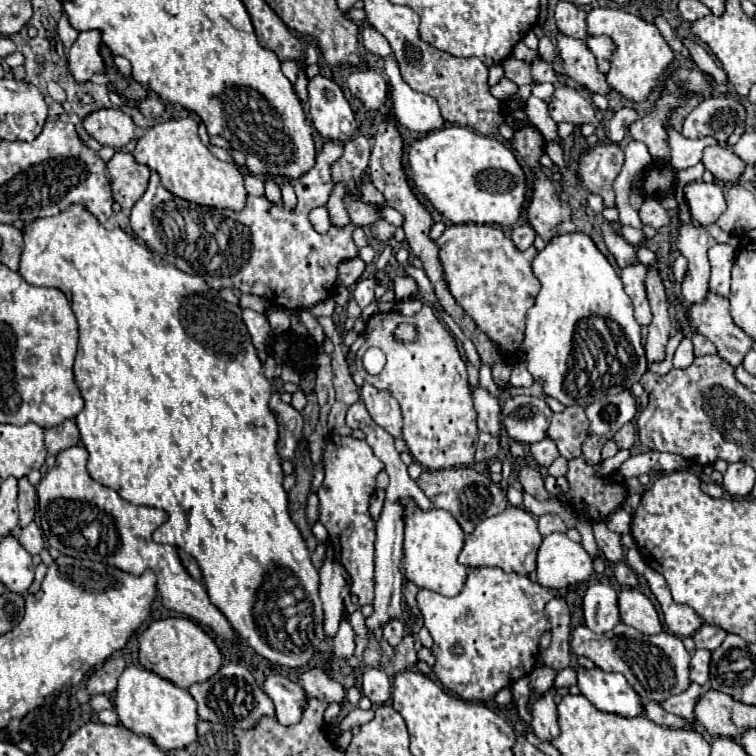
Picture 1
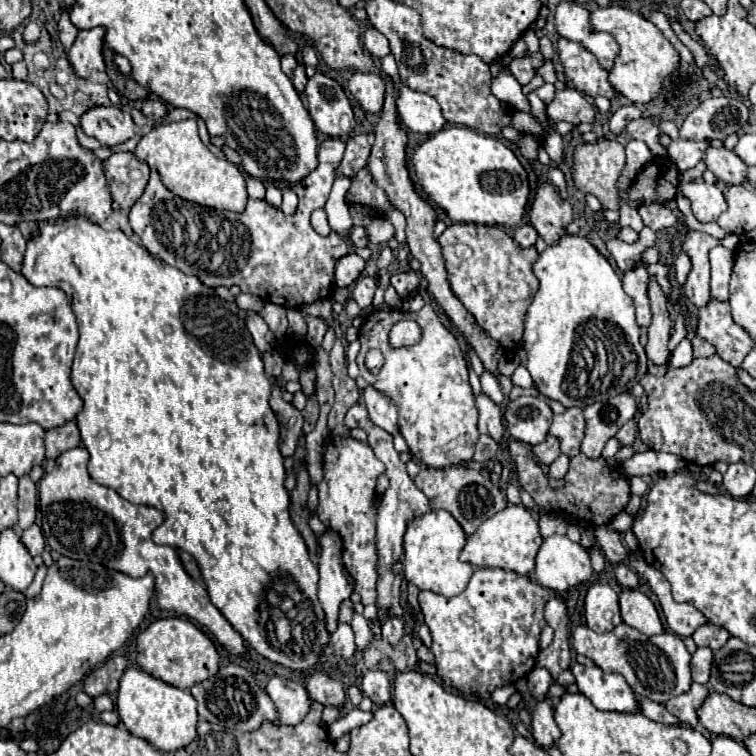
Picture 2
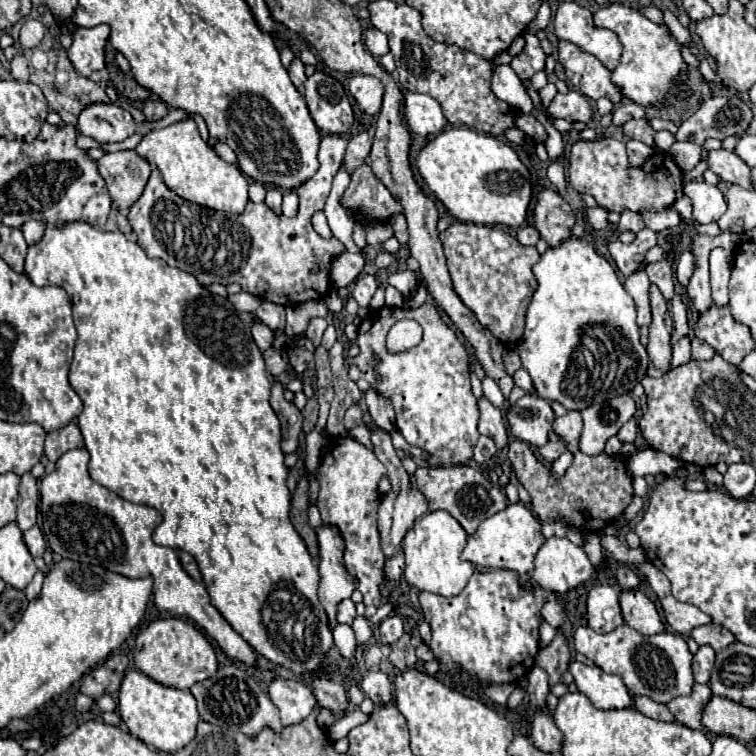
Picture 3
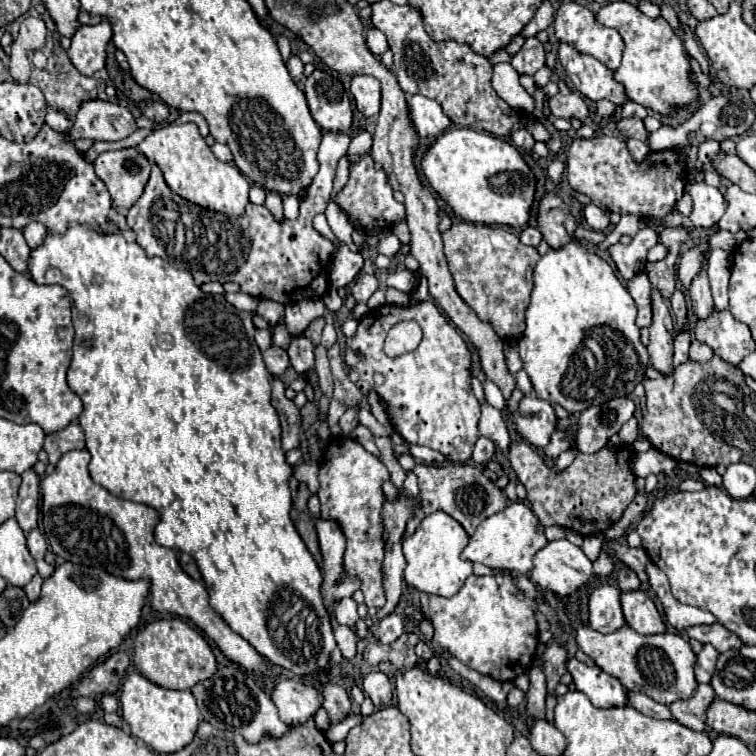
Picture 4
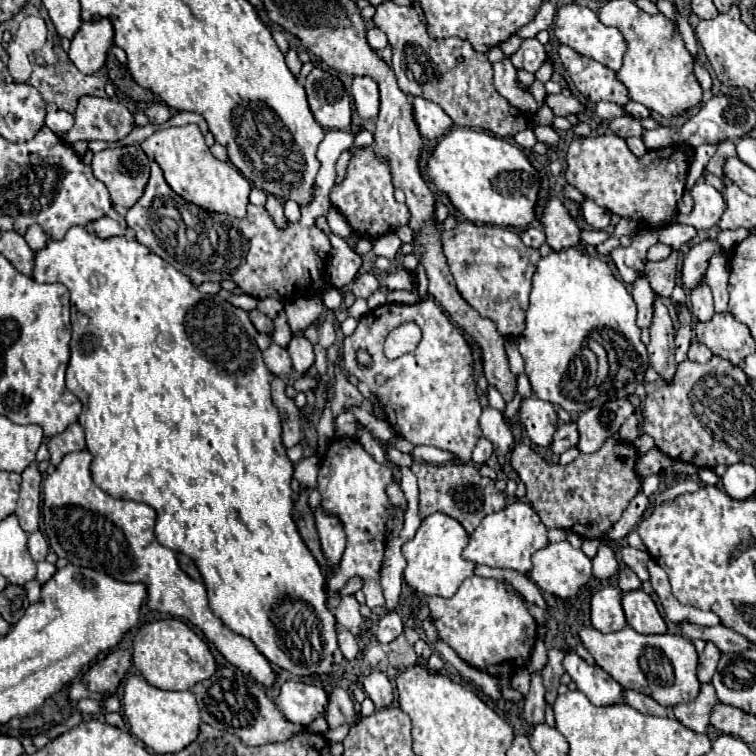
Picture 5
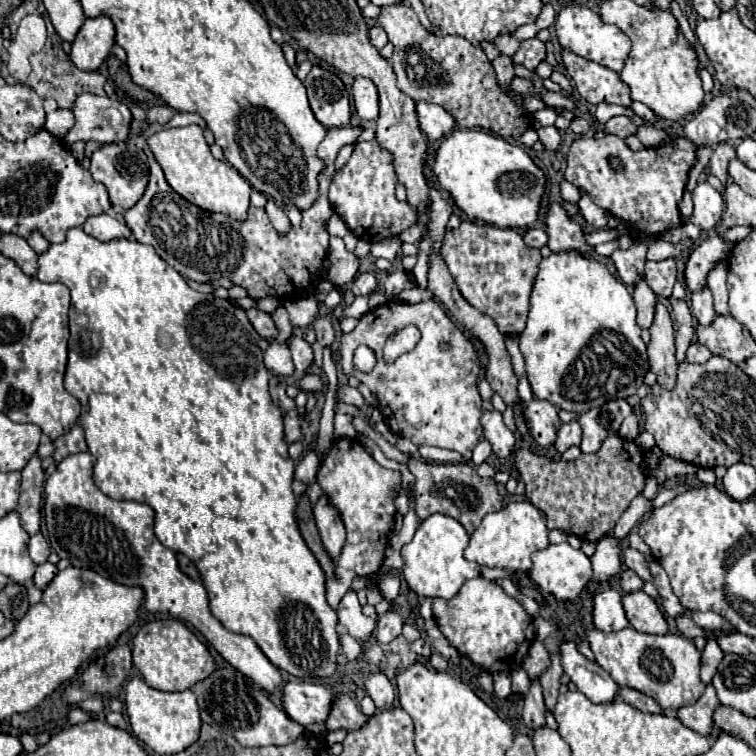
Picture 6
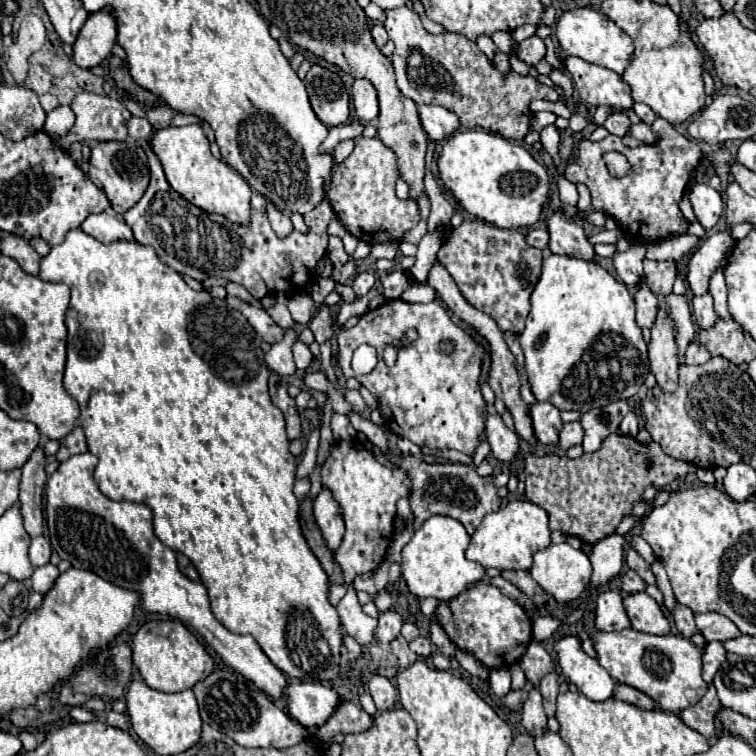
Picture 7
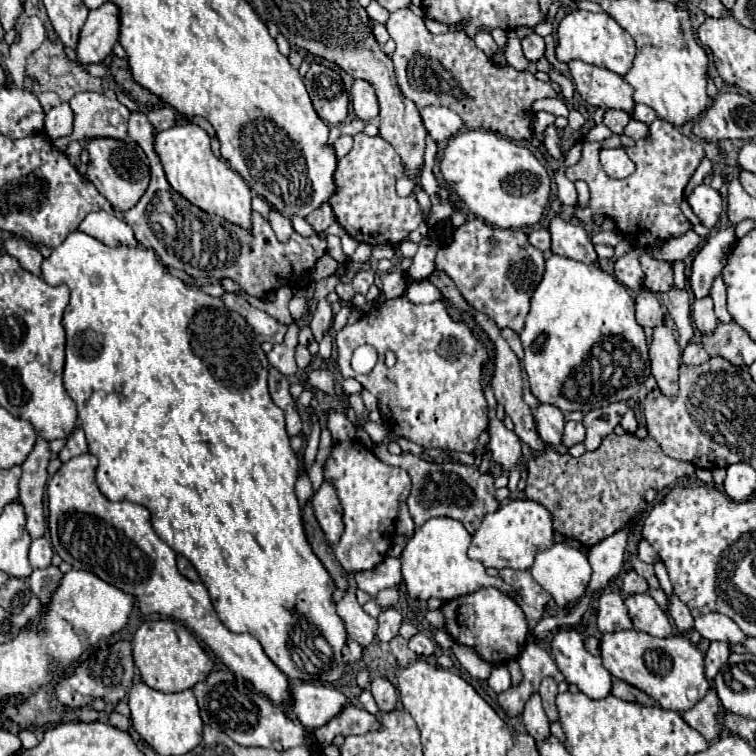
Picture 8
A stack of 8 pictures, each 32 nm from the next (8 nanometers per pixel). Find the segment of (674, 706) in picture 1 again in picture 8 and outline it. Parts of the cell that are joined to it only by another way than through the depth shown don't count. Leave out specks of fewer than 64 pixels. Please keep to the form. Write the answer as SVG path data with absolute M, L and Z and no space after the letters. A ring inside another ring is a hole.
M714 688L708 690L708 694L692 706L688 712L682 712L682 718L688 726L698 730L706 740L714 740L720 734L720 726L716 724L716 716L720 714L720 700Z

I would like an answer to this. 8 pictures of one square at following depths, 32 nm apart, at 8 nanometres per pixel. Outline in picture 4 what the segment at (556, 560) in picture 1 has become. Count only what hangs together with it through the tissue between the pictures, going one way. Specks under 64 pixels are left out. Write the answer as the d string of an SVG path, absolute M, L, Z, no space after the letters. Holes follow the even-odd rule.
M566 538L550 540L534 554L534 570L530 572L530 580L542 590L566 596L582 586L590 576L592 562L586 558L582 548L574 546Z

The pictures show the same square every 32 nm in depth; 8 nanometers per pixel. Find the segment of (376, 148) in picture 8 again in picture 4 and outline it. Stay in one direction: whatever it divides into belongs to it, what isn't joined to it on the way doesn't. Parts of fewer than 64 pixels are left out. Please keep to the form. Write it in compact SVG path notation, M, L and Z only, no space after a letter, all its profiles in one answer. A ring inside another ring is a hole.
M370 154L362 156L358 164L350 166L350 180L344 186L344 190L336 196L336 202L340 204L340 208L346 210L346 214L350 216L352 224L362 228L362 230L372 230L372 228L388 228L392 226L396 220L404 218L404 204L398 204L392 196L392 188L386 182L384 172L374 168L374 162L370 158Z

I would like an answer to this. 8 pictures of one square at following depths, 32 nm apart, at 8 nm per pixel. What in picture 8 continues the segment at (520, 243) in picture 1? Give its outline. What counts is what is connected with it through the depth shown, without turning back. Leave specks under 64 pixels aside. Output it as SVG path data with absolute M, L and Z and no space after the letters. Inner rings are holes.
M532 230L528 234L528 242L536 246L538 250L548 250L550 248L550 232L548 230Z

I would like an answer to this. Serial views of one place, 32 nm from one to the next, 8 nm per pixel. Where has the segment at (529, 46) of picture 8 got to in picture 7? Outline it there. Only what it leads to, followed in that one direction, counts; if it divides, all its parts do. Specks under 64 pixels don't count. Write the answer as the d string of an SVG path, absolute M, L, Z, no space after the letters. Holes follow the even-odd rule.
M532 36L532 38L524 40L524 42L520 42L516 56L518 56L522 62L526 62L528 66L536 66L536 64L544 58L544 54L546 54L544 42L542 42L538 36Z

